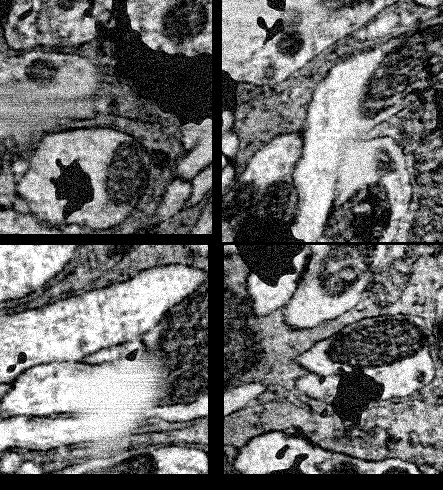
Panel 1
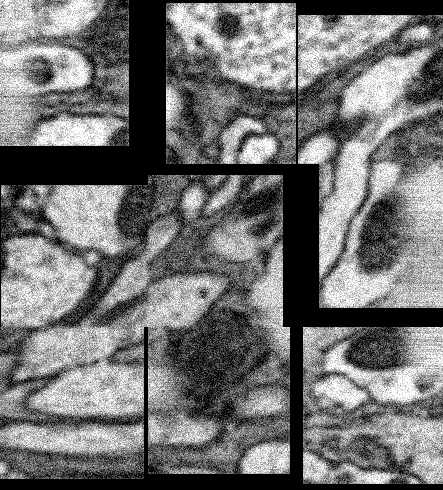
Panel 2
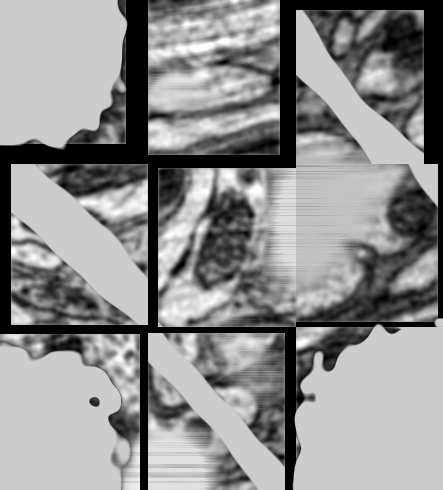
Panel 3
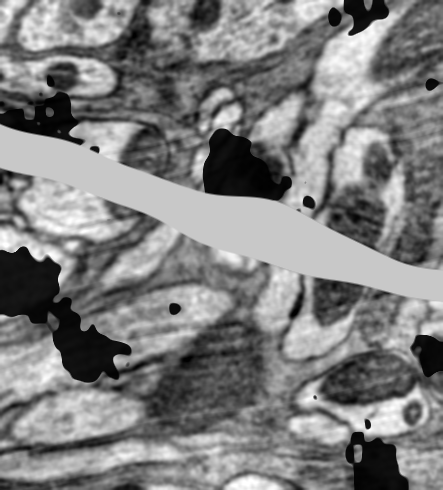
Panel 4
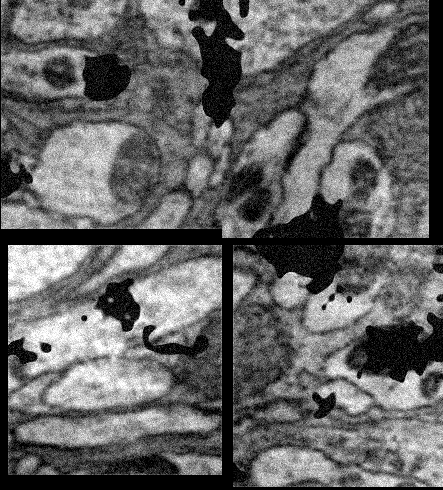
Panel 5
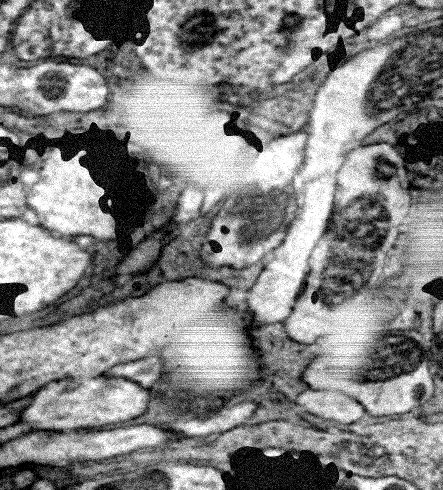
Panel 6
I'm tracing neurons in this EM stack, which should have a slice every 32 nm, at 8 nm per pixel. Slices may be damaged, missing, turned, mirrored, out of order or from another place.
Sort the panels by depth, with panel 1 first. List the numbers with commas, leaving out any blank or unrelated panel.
1, 6, 3, 4, 5, 2

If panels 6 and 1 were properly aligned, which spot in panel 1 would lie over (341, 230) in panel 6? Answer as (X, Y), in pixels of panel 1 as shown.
(341, 226)

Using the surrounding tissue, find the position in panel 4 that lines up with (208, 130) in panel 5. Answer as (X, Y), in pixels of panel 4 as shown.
(210, 121)

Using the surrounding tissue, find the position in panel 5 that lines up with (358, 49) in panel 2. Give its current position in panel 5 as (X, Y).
(330, 23)

